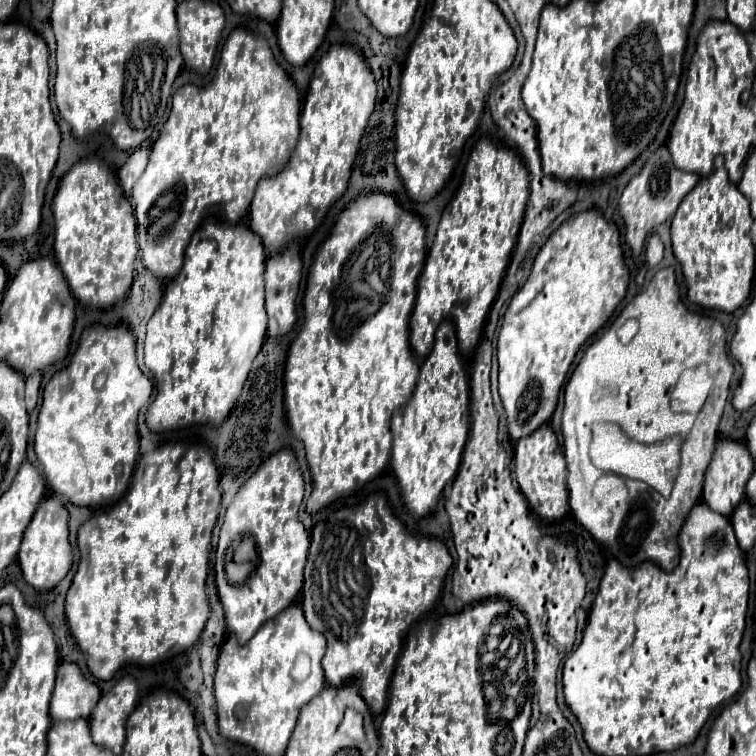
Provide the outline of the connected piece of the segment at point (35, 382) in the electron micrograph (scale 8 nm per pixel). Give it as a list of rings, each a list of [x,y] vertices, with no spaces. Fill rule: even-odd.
[[[34,372],[26,378],[26,408],[28,408],[28,412],[32,412],[38,402],[38,390],[40,390],[40,372]]]

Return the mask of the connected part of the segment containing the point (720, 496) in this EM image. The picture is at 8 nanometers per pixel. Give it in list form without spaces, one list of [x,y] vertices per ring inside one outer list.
[[[718,438],[716,450],[712,454],[712,462],[704,476],[704,492],[702,492],[702,500],[710,506],[710,510],[722,516],[730,516],[732,510],[740,504],[740,500],[744,500],[746,496],[746,482],[752,474],[752,468],[754,468],[752,456],[742,442],[730,438]]]

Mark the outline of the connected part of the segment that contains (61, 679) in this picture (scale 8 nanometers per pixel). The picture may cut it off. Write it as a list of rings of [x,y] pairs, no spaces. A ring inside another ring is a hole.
[[[60,662],[56,686],[50,700],[52,720],[88,718],[98,700],[100,688],[94,682],[86,680],[76,664]]]

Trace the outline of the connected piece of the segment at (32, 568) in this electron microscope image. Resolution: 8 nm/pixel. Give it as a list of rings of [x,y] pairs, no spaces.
[[[46,498],[40,502],[38,510],[28,524],[22,546],[18,552],[18,562],[24,574],[24,580],[34,590],[52,590],[70,570],[72,564],[72,548],[68,542],[68,510],[58,498]]]

